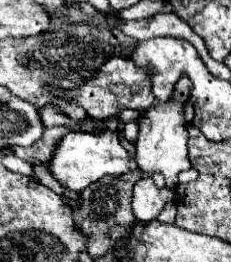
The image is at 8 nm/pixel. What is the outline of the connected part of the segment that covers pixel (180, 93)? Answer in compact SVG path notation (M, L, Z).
M188 76L180 78L180 84L176 84L176 96L168 104L152 104L152 108L142 110L142 118L138 120L138 140L136 140L136 160L142 172L154 174L162 172L166 176L166 186L176 188L178 184L178 172L190 168L188 152L186 152L186 142L188 142L188 132L186 132L186 120L184 120L184 108L180 108L180 100L188 100L188 92L192 90L192 82Z

